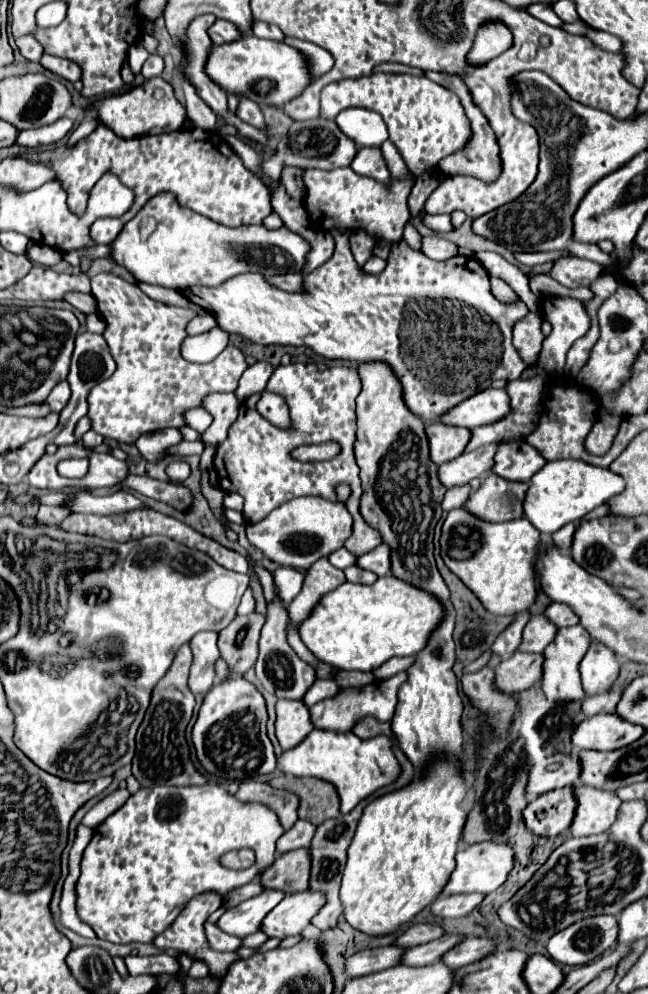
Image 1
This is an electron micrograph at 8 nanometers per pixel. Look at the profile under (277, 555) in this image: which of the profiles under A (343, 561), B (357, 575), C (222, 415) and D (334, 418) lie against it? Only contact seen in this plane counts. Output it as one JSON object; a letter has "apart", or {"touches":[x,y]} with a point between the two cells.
{"A":{"touches":[334,551]},"B":"apart","C":"apart","D":{"touches":[292,499]}}

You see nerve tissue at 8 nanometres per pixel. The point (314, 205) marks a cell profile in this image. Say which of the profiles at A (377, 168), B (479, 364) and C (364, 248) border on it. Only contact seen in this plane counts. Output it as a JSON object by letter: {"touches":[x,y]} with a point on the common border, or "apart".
{"A":{"touches":[370,177]},"B":{"touches":[340,228]},"C":{"touches":[365,233]}}

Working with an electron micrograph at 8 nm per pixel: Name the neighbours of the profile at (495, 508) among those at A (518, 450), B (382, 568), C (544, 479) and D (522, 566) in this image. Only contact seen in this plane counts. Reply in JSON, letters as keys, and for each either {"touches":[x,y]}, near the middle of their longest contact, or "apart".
{"A":{"touches":[508,479]},"B":"apart","C":{"touches":[523,500]},"D":{"touches":[488,521]}}

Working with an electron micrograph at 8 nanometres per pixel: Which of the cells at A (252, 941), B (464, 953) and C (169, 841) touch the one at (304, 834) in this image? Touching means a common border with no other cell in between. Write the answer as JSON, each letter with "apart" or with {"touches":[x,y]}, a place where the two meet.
{"A":"apart","B":"apart","C":{"touches":[276,841]}}

